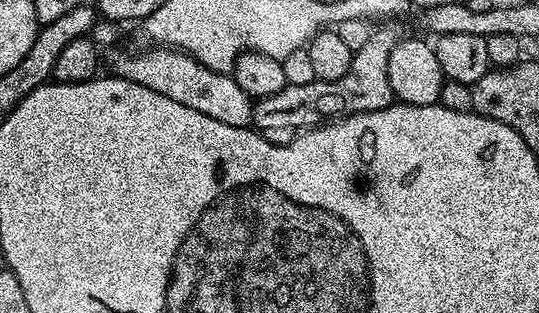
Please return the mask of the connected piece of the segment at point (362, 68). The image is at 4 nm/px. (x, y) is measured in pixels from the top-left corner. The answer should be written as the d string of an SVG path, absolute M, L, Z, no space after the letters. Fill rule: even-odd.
M376 28L366 40L365 47L354 52L353 63L349 67L349 71L345 71L345 75L341 75L341 79L330 83L306 85L305 87L287 85L281 91L277 91L277 95L258 98L251 111L254 128L259 131L268 131L267 129L303 131L308 127L330 123L341 117L352 117L354 113L368 113L369 111L381 111L389 108L393 103L391 88L389 87L389 51L393 51L396 40L397 34L393 30L378 30Z

